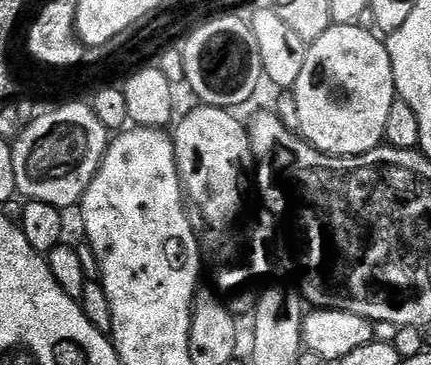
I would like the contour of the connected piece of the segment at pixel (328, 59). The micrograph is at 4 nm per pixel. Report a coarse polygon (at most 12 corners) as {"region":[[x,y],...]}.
{"region":[[333,23],[306,49],[296,128],[329,156],[385,141],[396,93],[374,32]]}

